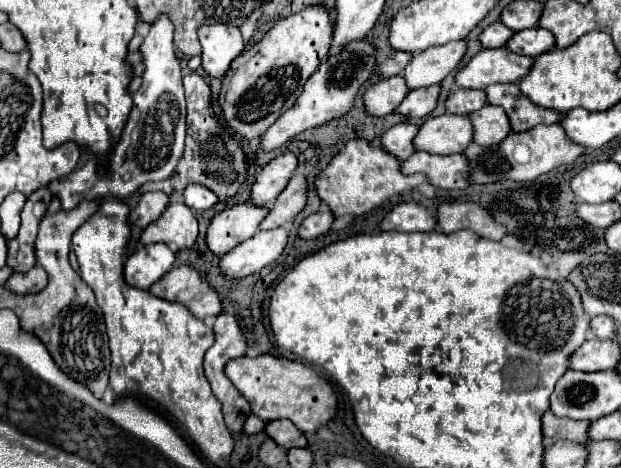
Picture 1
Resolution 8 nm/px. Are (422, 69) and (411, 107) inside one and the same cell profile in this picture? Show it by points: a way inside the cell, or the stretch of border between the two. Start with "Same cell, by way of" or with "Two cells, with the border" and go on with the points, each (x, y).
Two cells, with the border (411, 90), (419, 89), (422, 87), (429, 87), (430, 85), (440, 84)

